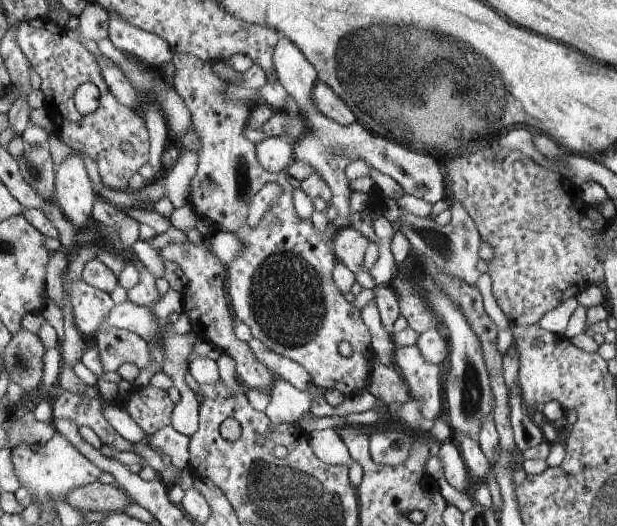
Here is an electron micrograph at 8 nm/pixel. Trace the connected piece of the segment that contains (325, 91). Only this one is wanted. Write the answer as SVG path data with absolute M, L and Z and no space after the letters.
M322 80L316 81L313 98L316 107L322 110L324 115L336 120L338 123L350 125L356 121L357 115L345 99L342 99L330 85Z

